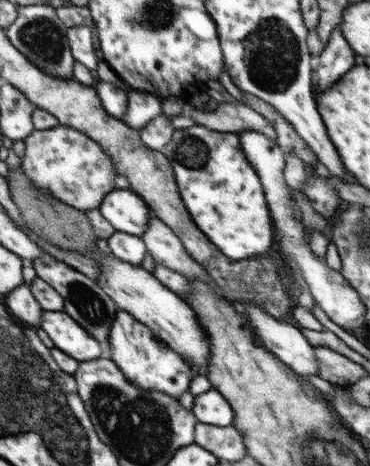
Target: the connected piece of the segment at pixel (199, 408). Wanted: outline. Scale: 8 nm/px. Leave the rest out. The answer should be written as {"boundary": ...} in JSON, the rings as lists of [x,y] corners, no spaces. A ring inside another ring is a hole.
{"boundary":[[[213,387],[199,395],[195,395],[193,414],[200,423],[226,427],[233,422],[234,412],[223,395]]]}

